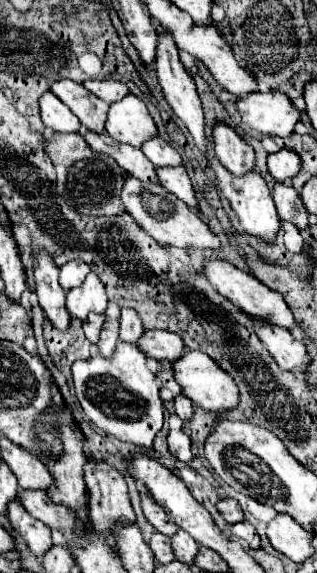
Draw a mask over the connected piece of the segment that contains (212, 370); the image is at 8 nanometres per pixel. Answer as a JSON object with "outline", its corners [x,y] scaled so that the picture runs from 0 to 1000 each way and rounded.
{"outline":[[[590,613],[558,630],[546,630],[546,654],[577,679],[577,689],[590,689],[615,707],[640,714],[703,717],[703,714],[735,714],[754,703],[754,679],[741,665],[659,620],[634,613]]]}

